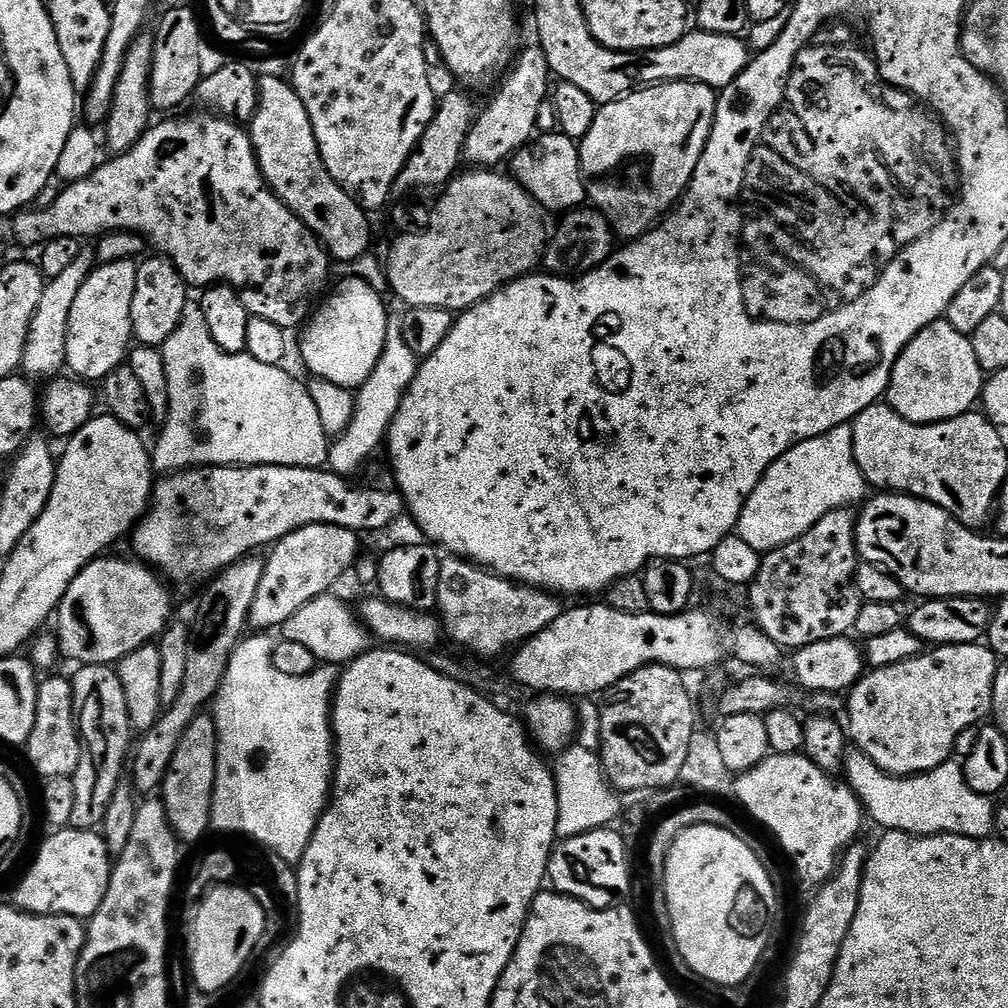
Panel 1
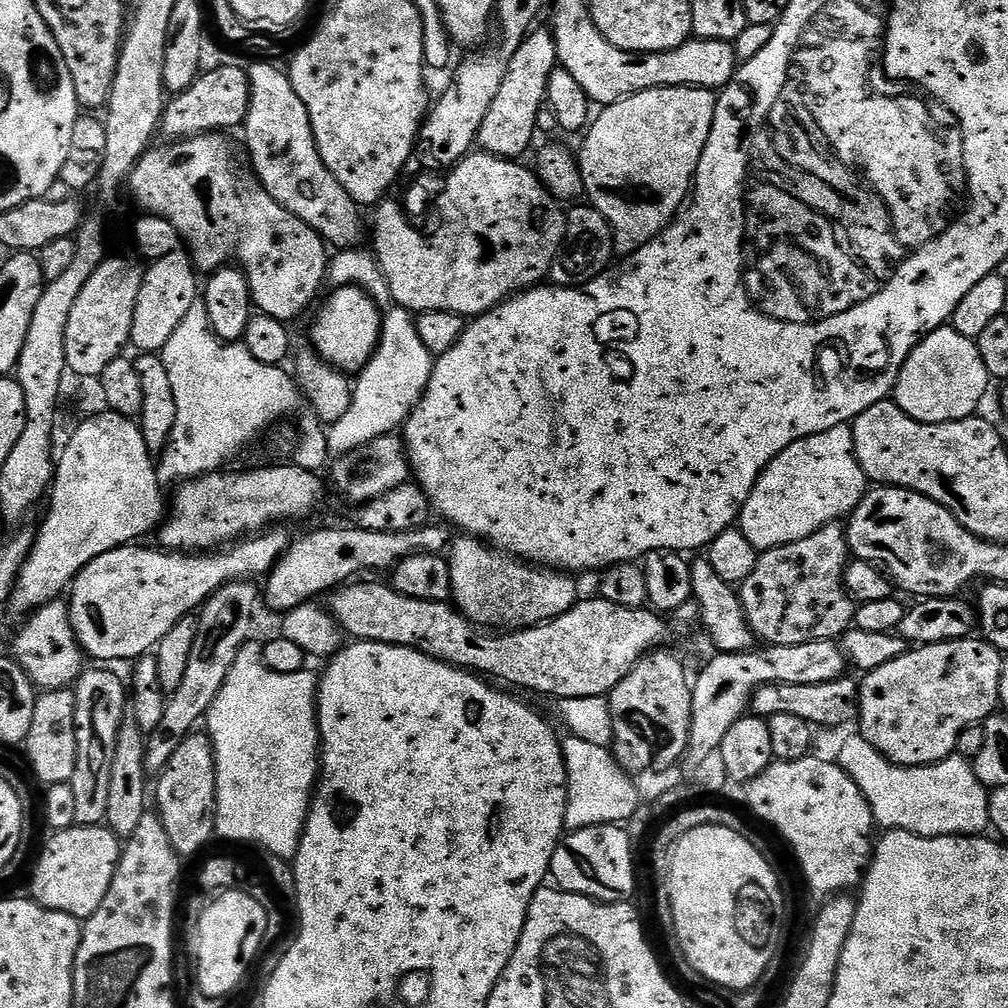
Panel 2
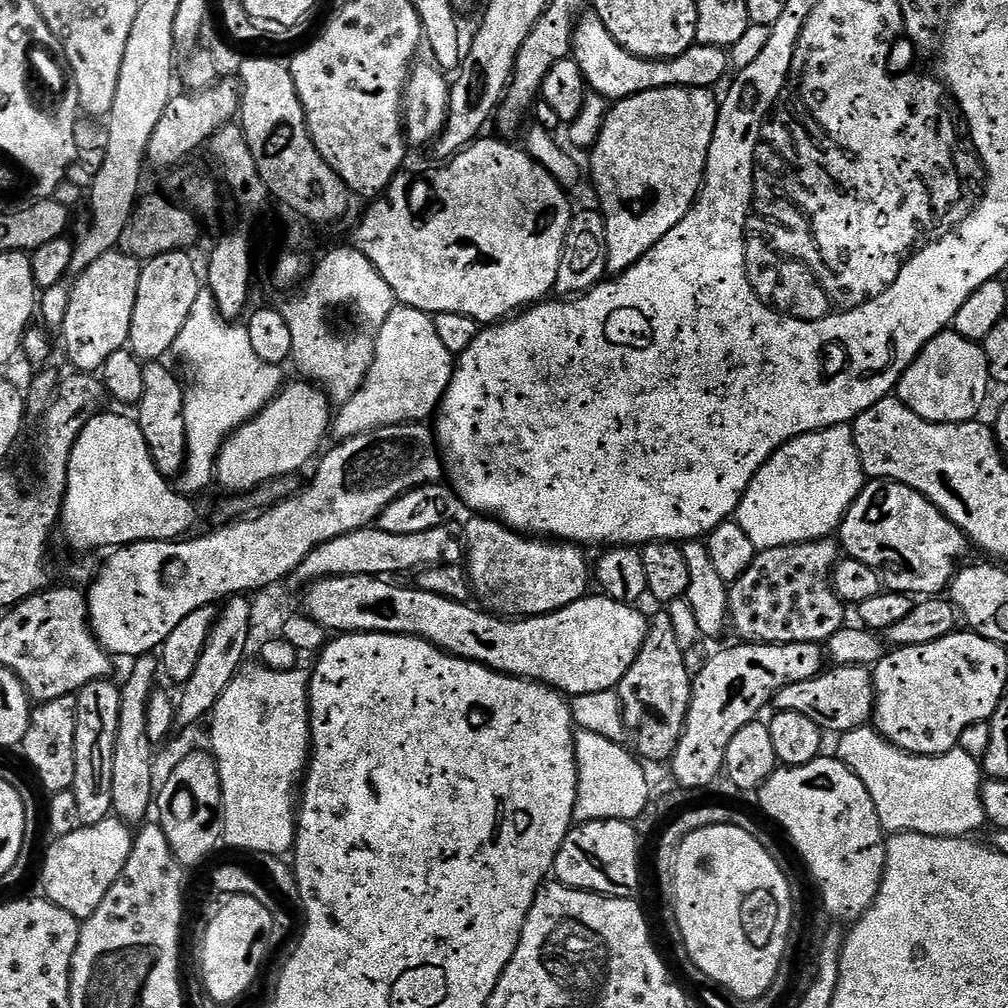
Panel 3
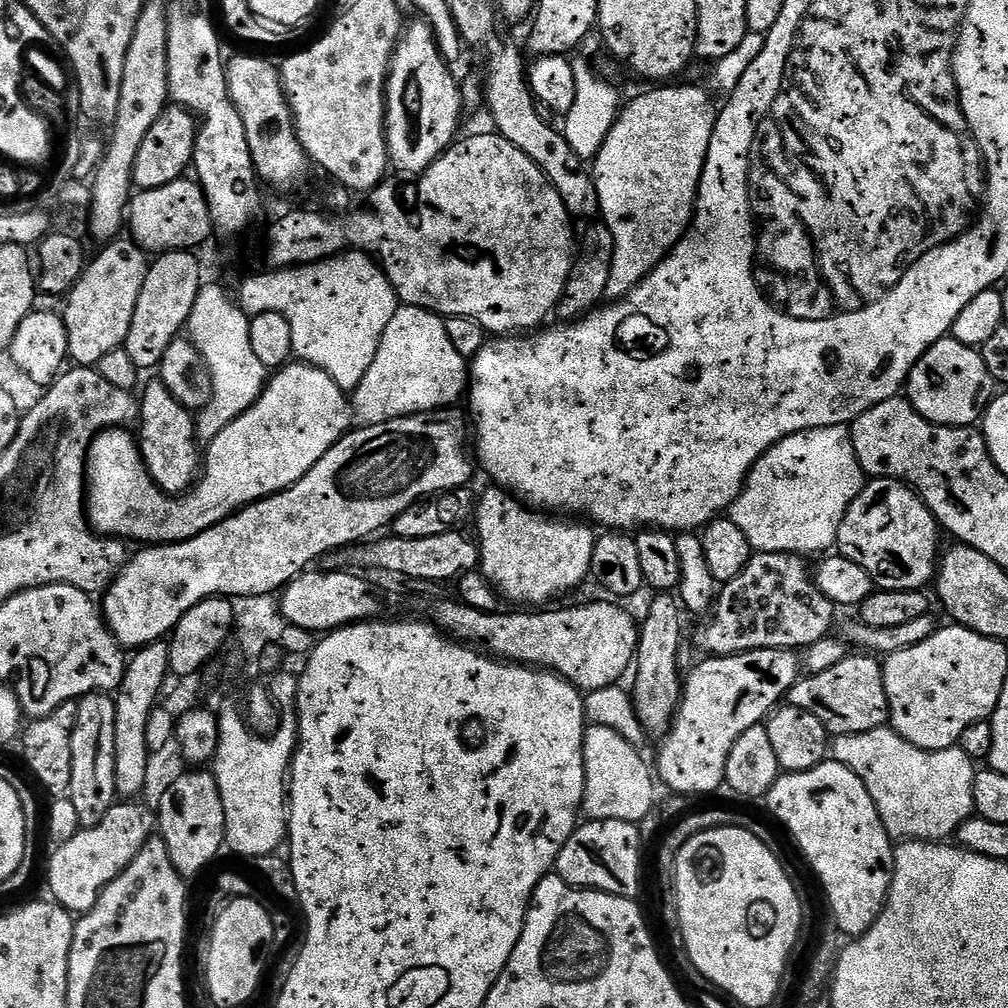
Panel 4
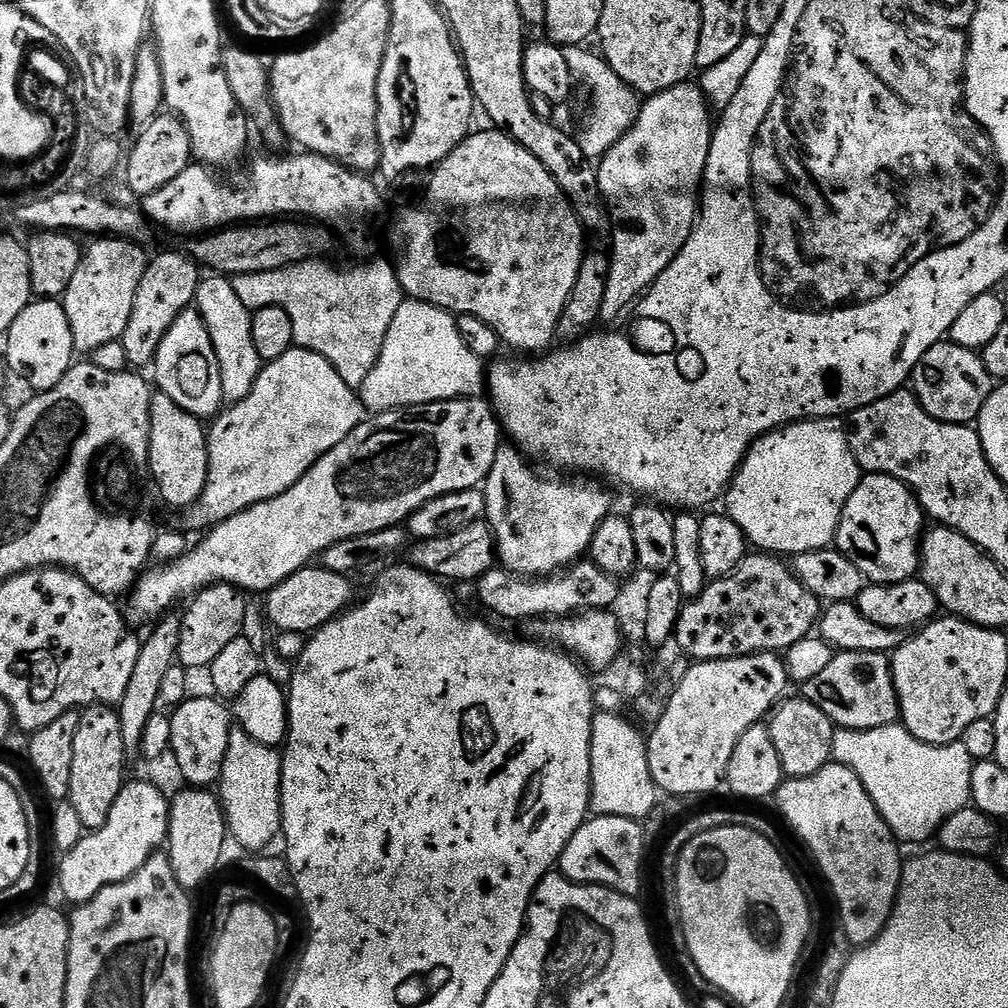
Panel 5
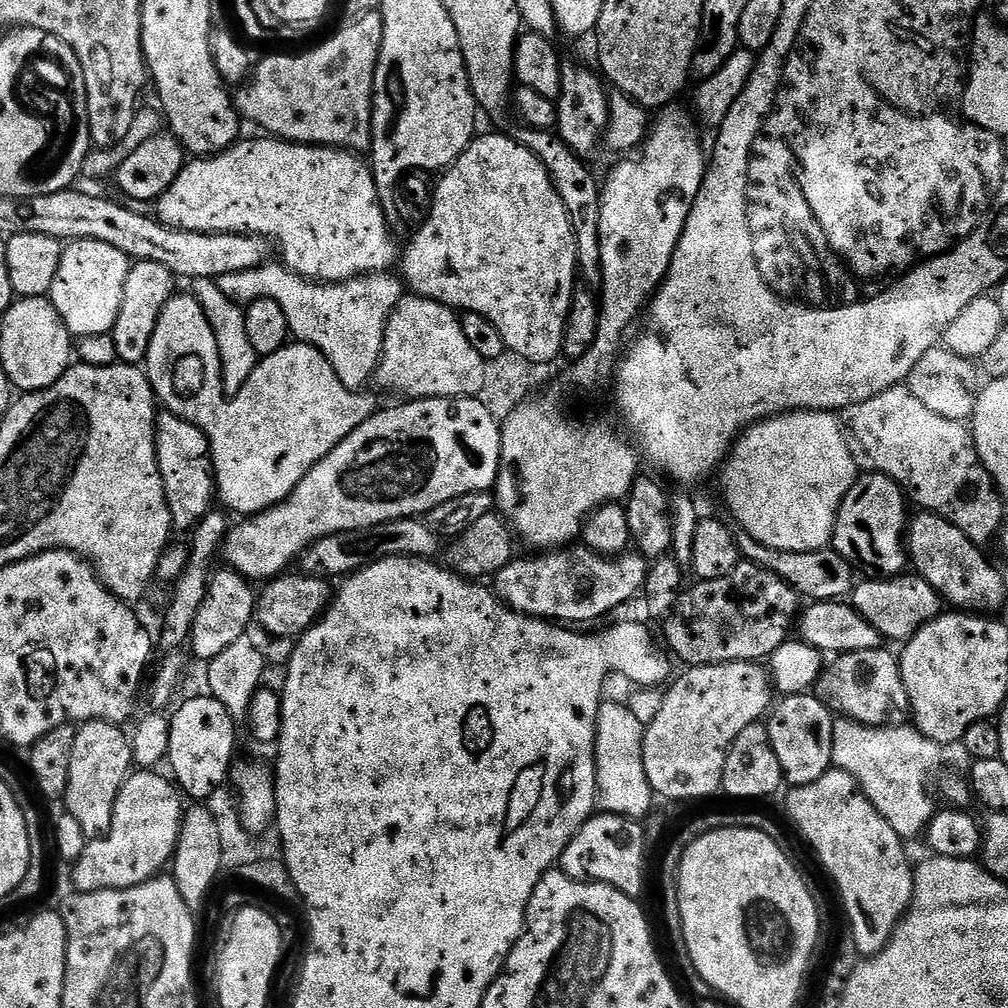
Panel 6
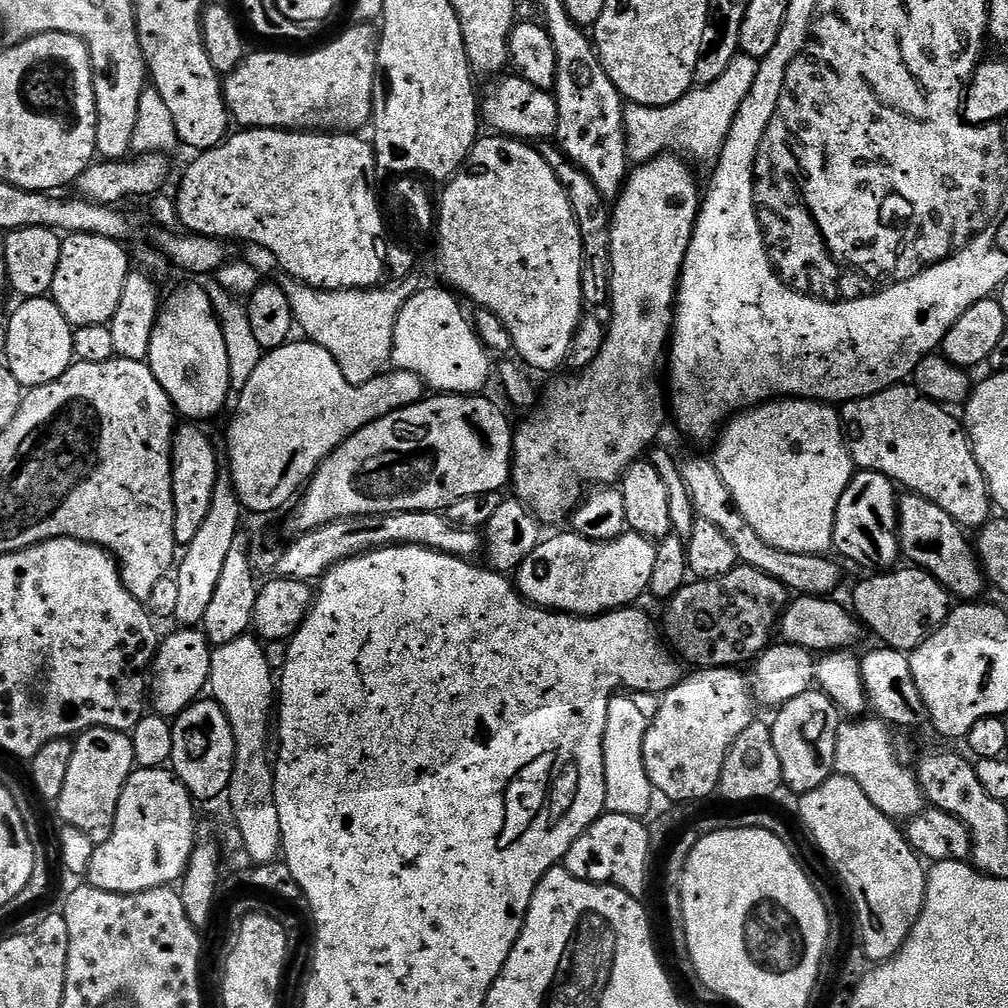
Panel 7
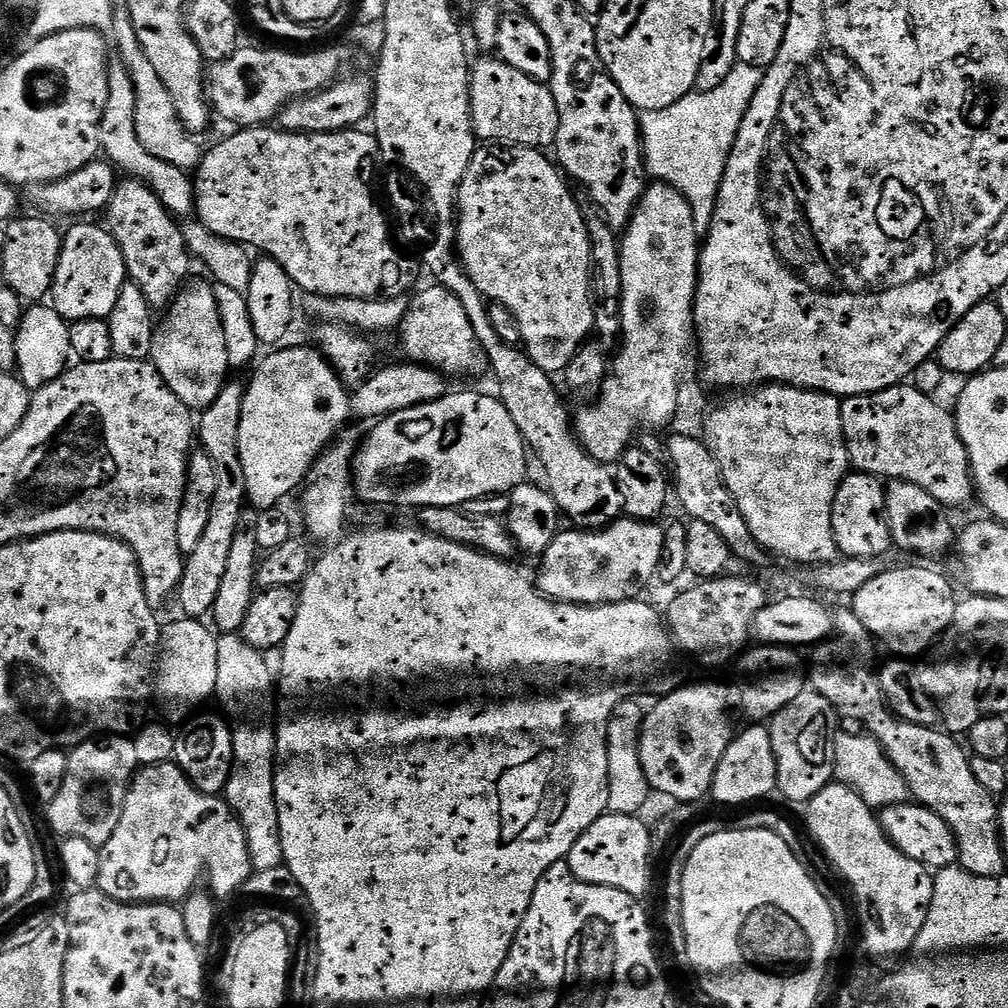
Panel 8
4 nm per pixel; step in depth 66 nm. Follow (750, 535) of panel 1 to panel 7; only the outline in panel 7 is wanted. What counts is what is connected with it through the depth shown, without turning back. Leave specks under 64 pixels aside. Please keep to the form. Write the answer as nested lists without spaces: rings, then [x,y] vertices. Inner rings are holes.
[[[795,398],[769,400],[767,404],[757,404],[756,407],[733,416],[723,425],[715,444],[716,453],[711,453],[710,456],[712,465],[718,470],[718,474],[722,474],[722,482],[726,482],[726,490],[730,490],[736,509],[742,514],[742,518],[746,518],[746,522],[750,522],[754,534],[758,534],[762,542],[770,542],[770,546],[778,550],[786,550],[790,554],[802,554],[803,556],[823,556],[833,551],[832,539],[838,502],[842,502],[842,494],[846,486],[850,486],[854,475],[852,455],[848,452],[848,446],[844,442],[844,429],[840,426],[840,413],[833,405],[819,400],[797,400]]]

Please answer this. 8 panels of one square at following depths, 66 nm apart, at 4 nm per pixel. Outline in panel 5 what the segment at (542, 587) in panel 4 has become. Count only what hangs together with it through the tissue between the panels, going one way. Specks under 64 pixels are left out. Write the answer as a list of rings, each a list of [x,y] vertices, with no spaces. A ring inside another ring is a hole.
[[[501,447],[494,458],[494,466],[482,485],[484,520],[492,532],[492,537],[496,539],[496,558],[503,571],[517,578],[543,578],[567,568],[569,564],[577,563],[589,551],[596,528],[613,511],[612,496],[603,492],[596,484],[547,480],[546,477],[539,476],[527,463],[531,464],[517,455],[511,447]]]

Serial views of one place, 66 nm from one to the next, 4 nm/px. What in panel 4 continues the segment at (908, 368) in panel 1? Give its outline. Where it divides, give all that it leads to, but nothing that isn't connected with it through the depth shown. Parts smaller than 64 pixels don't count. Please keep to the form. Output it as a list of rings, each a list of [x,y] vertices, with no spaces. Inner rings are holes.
[[[951,338],[934,342],[934,346],[930,346],[930,350],[918,358],[906,381],[906,398],[916,413],[932,424],[951,428],[975,425],[993,395],[994,381],[979,351]]]

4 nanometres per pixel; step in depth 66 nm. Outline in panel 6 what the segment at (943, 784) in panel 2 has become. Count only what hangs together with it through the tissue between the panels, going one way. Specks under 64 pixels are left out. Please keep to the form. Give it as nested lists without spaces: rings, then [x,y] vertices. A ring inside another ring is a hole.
[[[843,718],[837,719],[834,723],[832,762],[839,771],[855,778],[856,785],[864,791],[866,798],[878,810],[878,814],[882,814],[882,818],[886,818],[886,822],[890,822],[890,826],[894,826],[894,834],[898,834],[905,842],[911,842],[919,832],[921,835],[938,811],[938,805],[932,801],[932,796],[928,793],[928,775],[939,764],[949,764],[952,767],[949,769],[952,770],[964,770],[970,764],[966,754],[966,746],[962,742],[959,744],[939,744],[926,738],[914,726],[867,728],[864,724]]]

